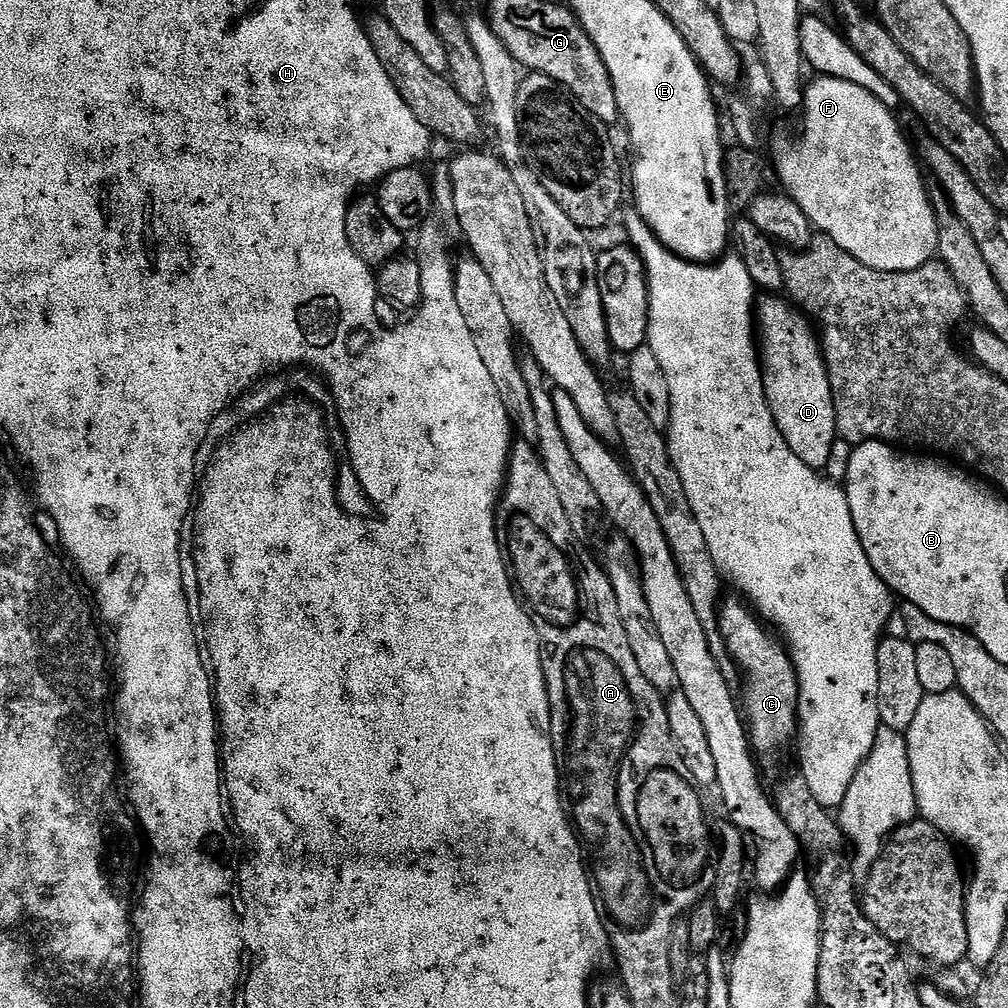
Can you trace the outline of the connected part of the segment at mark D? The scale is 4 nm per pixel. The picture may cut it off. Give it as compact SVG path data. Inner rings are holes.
M768 294L759 301L754 312L754 320L758 325L758 359L764 373L764 393L768 399L770 410L774 414L774 422L786 438L786 446L806 462L806 466L822 470L830 458L830 450L834 450L834 442L838 438L836 431L836 411L834 398L830 390L828 367L824 361L822 340L814 327L813 321L799 307L793 306L787 299L779 300L776 294Z

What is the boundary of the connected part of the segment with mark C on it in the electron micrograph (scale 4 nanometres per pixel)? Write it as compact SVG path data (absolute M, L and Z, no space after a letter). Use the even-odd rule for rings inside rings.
M725 599L721 603L720 633L742 680L744 676L742 716L755 755L763 758L782 751L791 740L793 743L797 739L800 683L783 639L769 630L765 621L743 599L735 599Z

